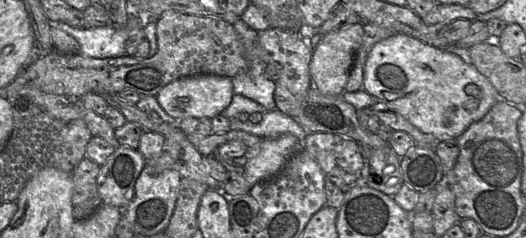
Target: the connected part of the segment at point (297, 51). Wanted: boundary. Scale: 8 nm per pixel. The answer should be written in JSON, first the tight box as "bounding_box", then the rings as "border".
{"bounding_box":[258,28,388,150],"border":[[[268,28],[258,32],[259,45],[266,55],[267,63],[274,63],[279,70],[280,78],[276,83],[276,109],[292,117],[309,134],[331,133],[349,137],[358,144],[367,144],[377,150],[388,144],[377,134],[364,131],[358,120],[358,110],[348,103],[342,95],[328,96],[322,94],[312,84],[310,62],[314,48],[307,42],[309,36],[299,33]]]}

